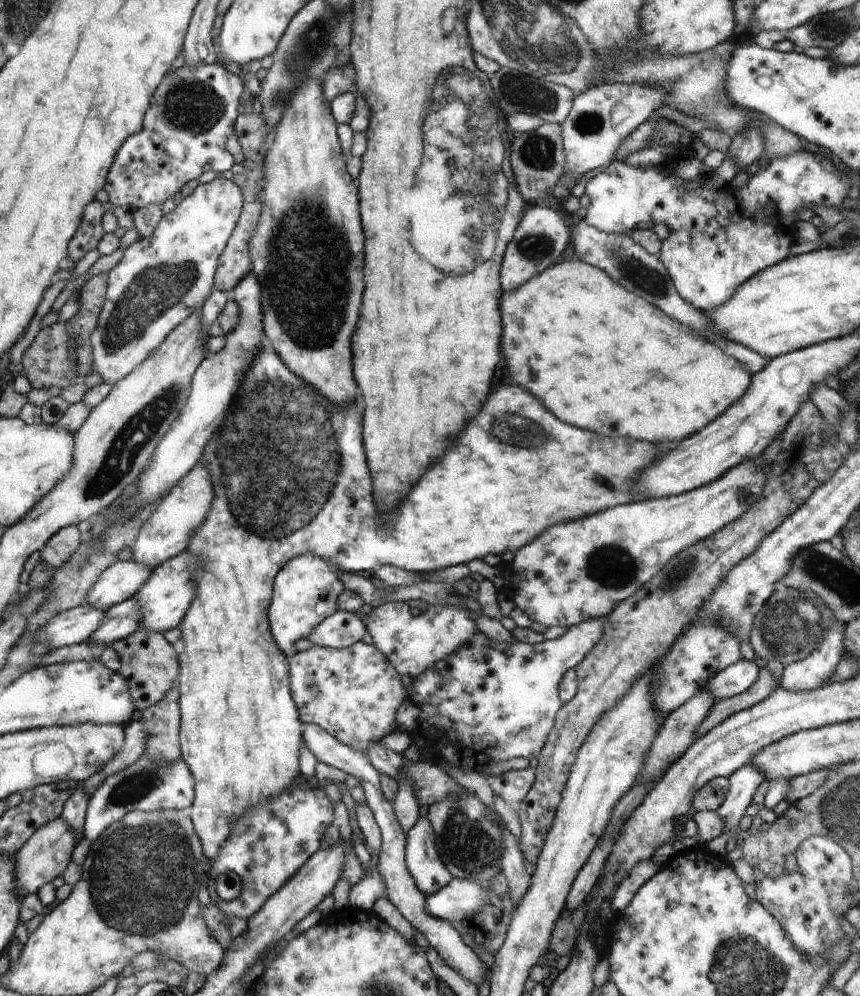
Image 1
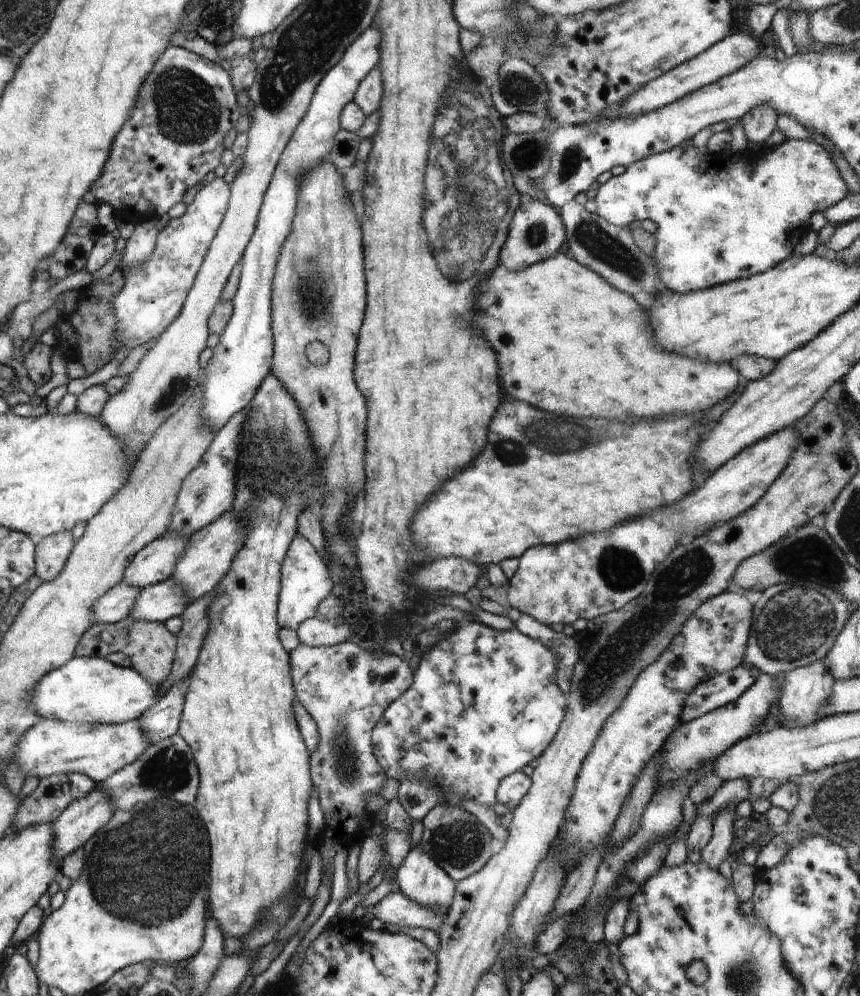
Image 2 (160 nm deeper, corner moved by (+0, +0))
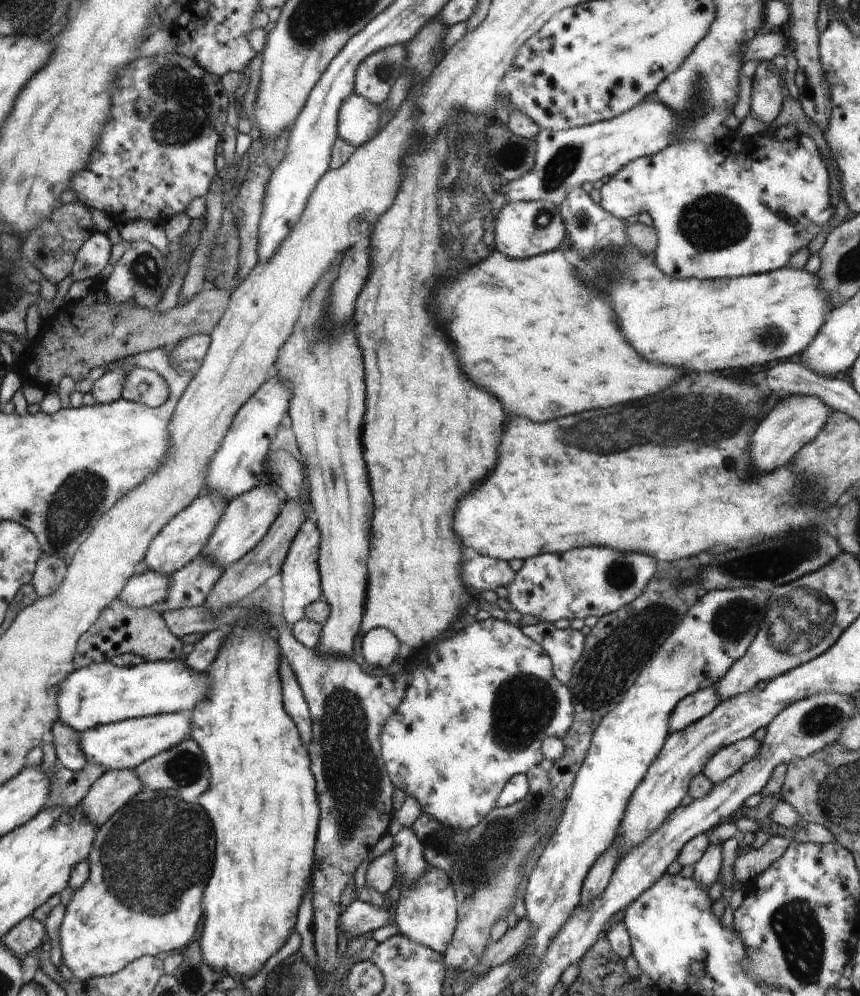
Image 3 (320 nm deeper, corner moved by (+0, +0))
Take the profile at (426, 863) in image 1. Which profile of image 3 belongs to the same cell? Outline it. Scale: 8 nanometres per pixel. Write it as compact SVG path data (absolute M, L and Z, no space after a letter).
M429 865L424 876L414 886L404 886L400 892L396 906L396 925L399 934L410 940L428 946L434 952L440 954L451 944L452 936L455 935L456 918L459 918L459 899L455 896L455 889L446 878L446 874L436 866Z

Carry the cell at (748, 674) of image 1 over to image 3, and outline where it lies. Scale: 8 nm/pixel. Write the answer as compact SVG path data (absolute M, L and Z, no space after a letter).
M714 685L686 696L683 700L680 700L680 703L670 714L668 730L670 730L670 733L682 732L682 730L686 729L686 726L694 724L694 722L713 712L720 702L722 700L716 694Z

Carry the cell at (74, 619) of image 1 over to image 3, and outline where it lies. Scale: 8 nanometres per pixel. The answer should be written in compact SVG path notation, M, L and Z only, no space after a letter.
M158 572L135 574L124 584L123 592L120 592L118 598L132 608L147 607L161 613L160 606L166 600L168 584L170 578Z

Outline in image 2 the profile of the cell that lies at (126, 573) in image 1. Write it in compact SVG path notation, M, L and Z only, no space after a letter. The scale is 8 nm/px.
M167 533L148 543L135 555L125 571L123 581L142 590L171 578L184 554L188 539L178 533Z

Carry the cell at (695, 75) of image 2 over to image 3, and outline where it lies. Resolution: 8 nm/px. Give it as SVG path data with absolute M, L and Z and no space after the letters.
M780 33L756 34L742 48L742 62L755 60L757 62L772 61L775 56L783 55L790 50L790 40Z

